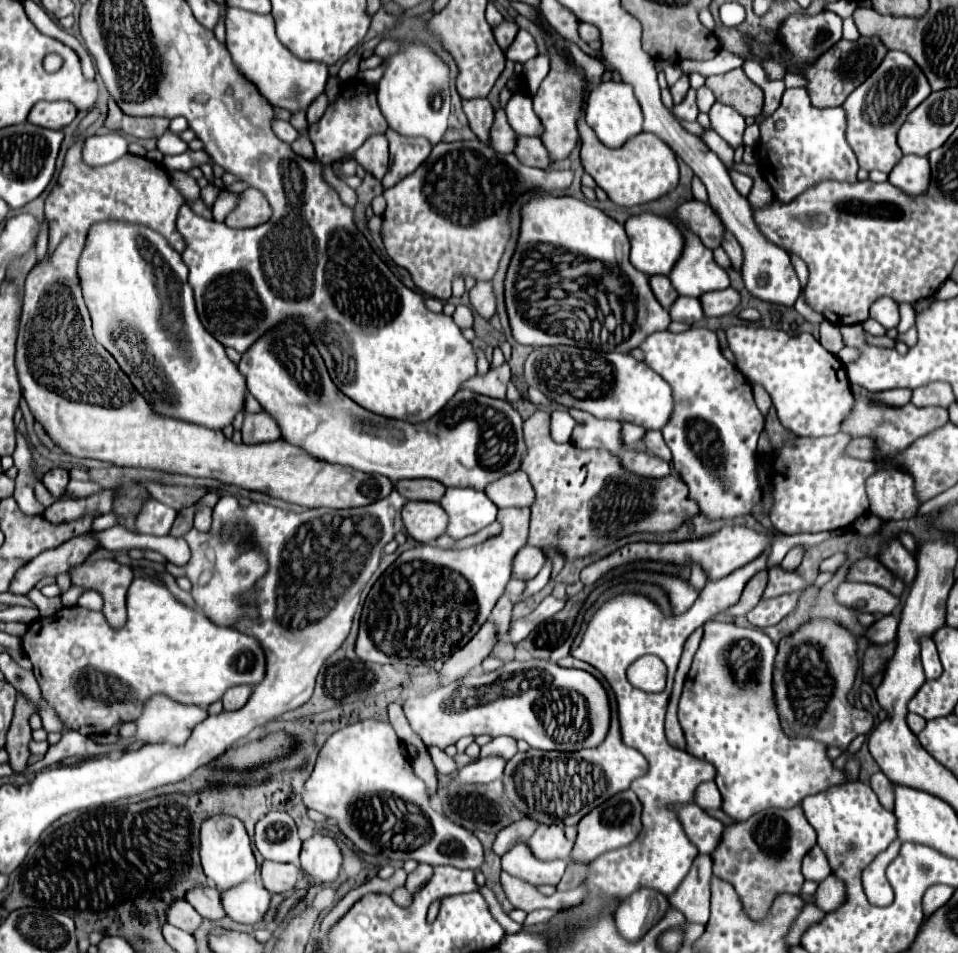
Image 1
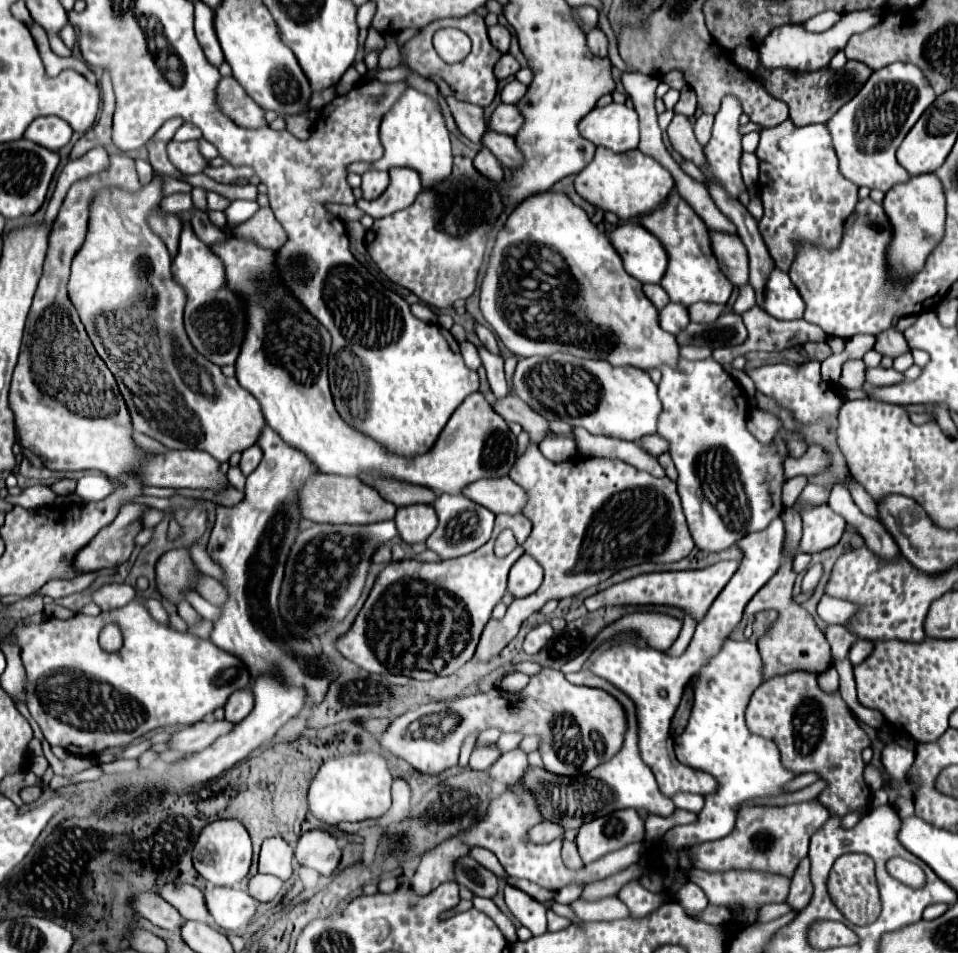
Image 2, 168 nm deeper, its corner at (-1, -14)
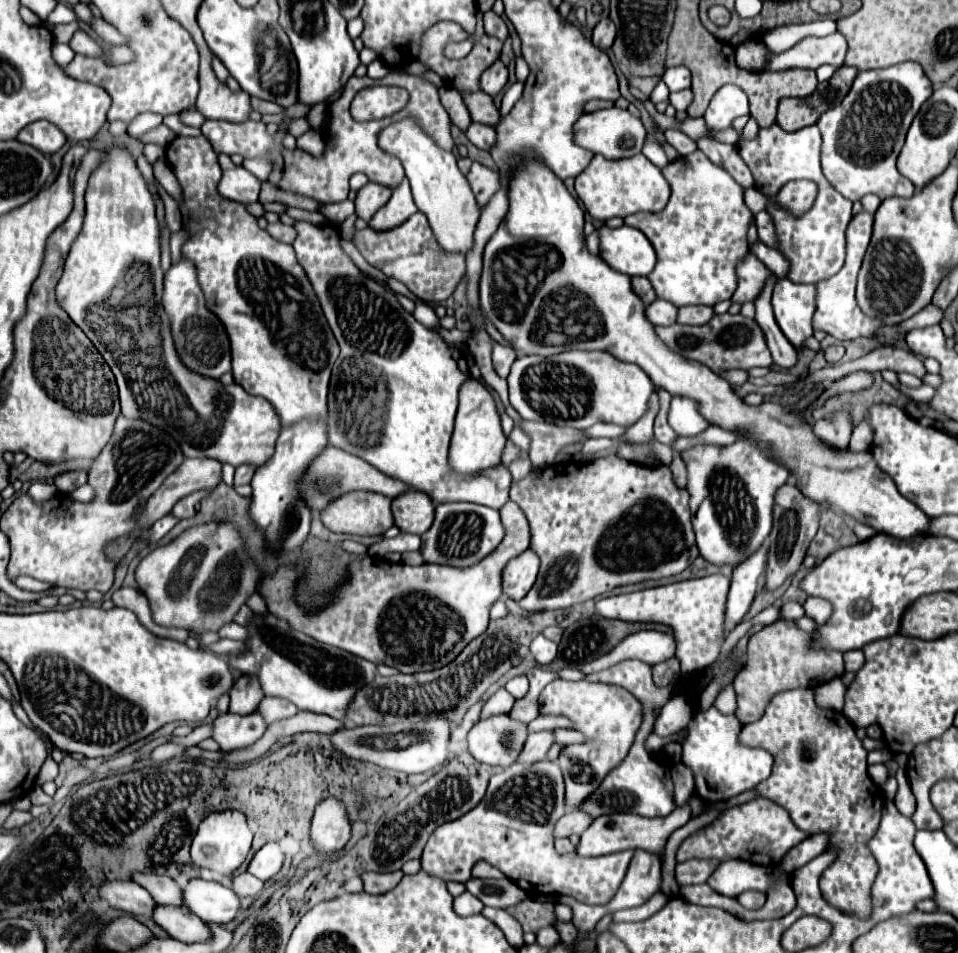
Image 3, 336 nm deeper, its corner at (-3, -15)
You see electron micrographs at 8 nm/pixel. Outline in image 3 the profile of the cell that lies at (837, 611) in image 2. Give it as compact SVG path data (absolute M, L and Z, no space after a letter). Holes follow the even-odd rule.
M806 598L806 602L802 606L804 606L806 616L812 618L818 626L824 624L828 620L828 616L832 614L832 606L828 604L828 600L822 600L822 598Z

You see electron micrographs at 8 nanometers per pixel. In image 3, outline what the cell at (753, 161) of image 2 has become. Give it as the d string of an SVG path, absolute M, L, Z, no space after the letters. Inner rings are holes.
M702 138L698 140L698 148L716 162L716 166L722 166L742 188L750 188L754 186L754 178L748 170L748 166L744 164L744 160L740 158L736 146L730 144L720 144L716 140L710 138Z

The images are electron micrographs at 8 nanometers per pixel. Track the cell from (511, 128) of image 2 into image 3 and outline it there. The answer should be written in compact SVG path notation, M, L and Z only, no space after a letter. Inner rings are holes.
M462 92L462 100L472 116L474 122L496 126L500 120L500 114L492 102L492 98L484 92Z

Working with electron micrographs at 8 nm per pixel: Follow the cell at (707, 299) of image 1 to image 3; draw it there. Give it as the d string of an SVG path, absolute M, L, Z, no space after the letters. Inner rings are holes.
M688 306L688 308L678 308L676 322L700 326L700 324L706 324L712 316L714 316L714 310L708 306Z

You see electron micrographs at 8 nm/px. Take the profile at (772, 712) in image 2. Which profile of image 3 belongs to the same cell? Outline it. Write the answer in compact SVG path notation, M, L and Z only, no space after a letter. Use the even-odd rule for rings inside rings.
M796 688L796 690L788 690L788 692L776 694L776 696L770 700L770 704L768 704L764 716L762 716L758 722L746 724L746 726L740 730L740 744L750 746L750 748L754 748L754 746L756 746L756 748L764 748L764 750L768 750L768 752L774 756L772 776L770 776L764 784L758 784L758 786L754 788L754 790L758 792L758 796L768 798L768 800L772 800L772 802L778 802L782 808L786 808L786 810L790 812L794 824L796 824L802 832L806 832L808 836L820 834L820 832L822 832L822 834L828 834L828 848L830 848L830 850L836 850L836 860L834 860L834 862L822 872L822 876L820 876L820 890L822 890L824 898L826 898L830 904L834 904L836 908L844 910L844 912L850 912L850 914L852 914L852 910L854 910L854 912L858 912L856 916L860 916L860 918L870 916L872 912L871 887L876 879L876 874L878 874L878 864L876 864L876 858L872 856L872 852L870 852L870 848L868 848L868 840L872 840L872 836L876 834L876 828L878 828L878 824L880 824L880 816L882 816L882 808L884 808L884 794L882 794L880 786L870 780L870 776L868 776L868 772L866 772L866 768L868 768L868 764L866 764L866 754L868 754L868 752L864 750L862 742L856 738L854 728L844 726L844 724L838 726L838 722L832 718L830 712L820 710L820 708L816 706L816 702L814 702L814 692L812 692L812 688Z

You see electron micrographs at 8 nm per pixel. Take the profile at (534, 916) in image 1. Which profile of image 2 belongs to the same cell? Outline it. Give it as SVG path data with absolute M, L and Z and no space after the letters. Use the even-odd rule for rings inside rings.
M548 911L548 931L560 931L564 927L568 927L572 921L566 919L566 917L560 917L556 915L554 911Z

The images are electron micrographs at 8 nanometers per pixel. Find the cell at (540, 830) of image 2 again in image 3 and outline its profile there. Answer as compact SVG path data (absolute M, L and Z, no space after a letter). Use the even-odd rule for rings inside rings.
M566 812L558 824L556 824L556 830L554 830L554 836L556 838L564 838L564 836L572 836L572 834L582 834L594 820L586 814L586 812Z

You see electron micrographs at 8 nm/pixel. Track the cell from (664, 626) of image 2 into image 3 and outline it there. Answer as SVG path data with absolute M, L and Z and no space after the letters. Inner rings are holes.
M640 630L632 636L628 636L626 640L622 640L612 652L586 664L582 670L586 674L598 672L598 670L610 668L612 664L618 664L620 660L626 660L626 658L642 660L642 662L654 666L654 664L660 664L660 662L666 662L668 658L672 658L674 650L676 650L676 642L670 634L656 632L656 630Z

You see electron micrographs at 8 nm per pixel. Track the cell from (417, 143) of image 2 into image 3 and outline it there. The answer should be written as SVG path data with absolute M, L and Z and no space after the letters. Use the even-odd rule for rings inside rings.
M406 118L388 126L380 134L380 146L386 152L400 158L412 188L414 202L418 210L426 214L440 248L462 256L470 252L474 244L474 228L480 218L480 206L472 196L466 176L458 170L454 154L438 148L434 140L428 138L412 118Z

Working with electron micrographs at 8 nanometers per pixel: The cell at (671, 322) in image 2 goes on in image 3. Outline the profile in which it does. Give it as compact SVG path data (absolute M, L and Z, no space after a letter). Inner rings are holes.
M654 300L644 308L644 314L654 326L672 326L676 322L678 308L666 300Z

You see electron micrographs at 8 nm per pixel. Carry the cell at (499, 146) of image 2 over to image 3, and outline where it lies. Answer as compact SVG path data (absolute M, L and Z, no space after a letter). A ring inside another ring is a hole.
M472 122L472 124L468 126L466 136L468 136L468 140L470 140L474 146L478 146L478 148L482 148L482 150L490 150L490 146L496 142L496 132L494 132L494 128L488 126L488 124L476 124L476 122Z

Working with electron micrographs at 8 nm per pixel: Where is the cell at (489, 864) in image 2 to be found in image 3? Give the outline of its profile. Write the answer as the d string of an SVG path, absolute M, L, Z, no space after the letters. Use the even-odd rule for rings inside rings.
M478 862L472 868L472 878L504 878L504 874L494 866L490 866L488 862Z

